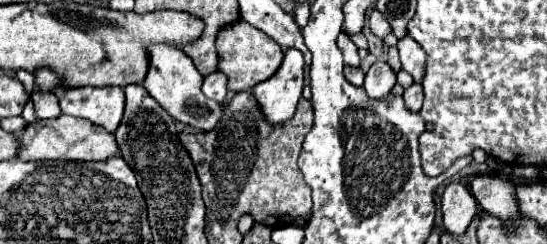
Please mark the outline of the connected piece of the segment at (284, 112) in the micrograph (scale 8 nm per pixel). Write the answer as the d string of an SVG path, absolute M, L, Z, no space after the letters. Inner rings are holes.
M287 48L279 70L253 88L255 98L263 108L263 114L273 124L279 124L281 120L287 120L295 114L295 108L301 100L303 70L303 52L297 48Z

